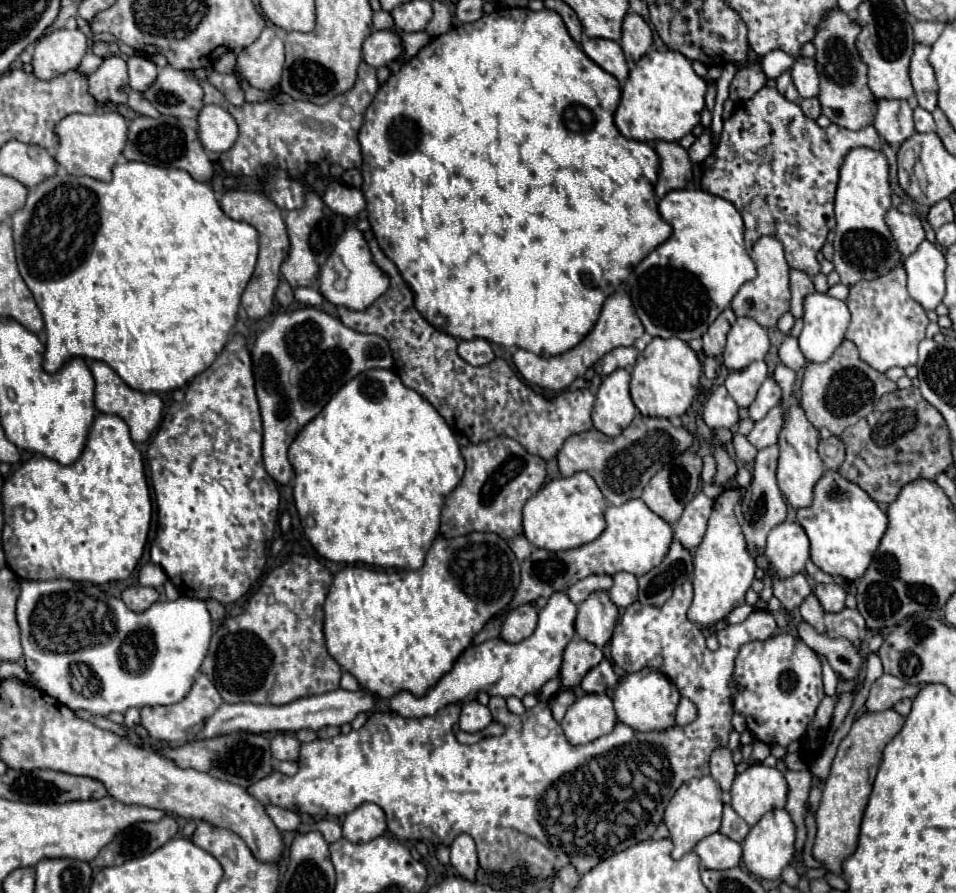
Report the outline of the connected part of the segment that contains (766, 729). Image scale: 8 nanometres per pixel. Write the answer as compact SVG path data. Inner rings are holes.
M778 634L764 642L748 642L740 648L734 660L730 686L742 686L730 696L734 712L742 714L746 728L754 740L768 746L788 746L798 740L812 722L816 708L824 698L822 664L818 654L808 648L798 636Z

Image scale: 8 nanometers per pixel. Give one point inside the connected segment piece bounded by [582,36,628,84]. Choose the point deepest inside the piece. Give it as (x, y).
(607, 54)

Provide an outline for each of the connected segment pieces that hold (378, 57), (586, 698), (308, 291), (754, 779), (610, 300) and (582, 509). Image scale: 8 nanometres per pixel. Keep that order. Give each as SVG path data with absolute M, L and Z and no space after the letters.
M374 30L366 40L362 48L362 58L374 68L386 66L394 60L398 60L404 52L402 40L392 30Z
M584 694L562 718L562 730L570 744L592 742L616 726L612 698L606 694Z
M296 288L294 298L306 306L322 306L322 296L314 288Z
M754 764L734 778L730 794L732 808L754 826L766 812L786 806L788 784L780 770Z
M610 294L604 300L602 312L594 324L594 328L582 338L582 342L578 346L574 346L572 350L558 354L558 356L550 356L550 358L542 358L536 356L528 350L518 350L514 354L514 364L518 368L518 372L522 374L524 380L528 380L530 384L542 386L542 388L550 388L550 390L566 390L580 374L586 372L586 368L590 368L596 360L600 360L606 352L618 348L618 346L632 346L634 340L638 340L644 334L644 326L640 322L640 318L636 316L636 310L632 306L632 300L628 294Z
M576 472L570 478L556 478L538 490L524 506L524 536L536 548L550 552L570 550L596 540L604 528L604 510L608 502L604 500L594 478L586 472Z

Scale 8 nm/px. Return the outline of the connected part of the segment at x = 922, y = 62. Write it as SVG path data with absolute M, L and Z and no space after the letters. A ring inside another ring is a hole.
M916 44L910 62L910 78L918 104L928 112L932 112L938 106L938 84L934 78L934 70L928 62L928 56L930 56L930 46Z

